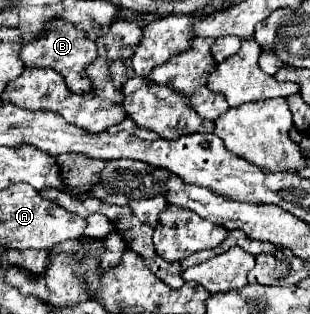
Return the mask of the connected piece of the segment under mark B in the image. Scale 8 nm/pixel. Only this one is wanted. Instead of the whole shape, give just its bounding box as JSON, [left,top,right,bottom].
[20,18,98,94]

